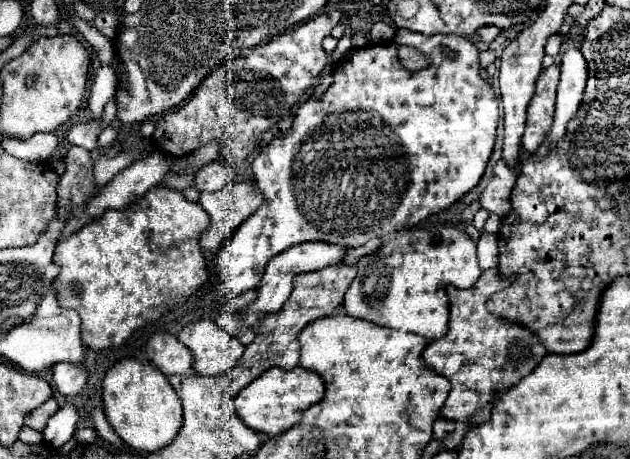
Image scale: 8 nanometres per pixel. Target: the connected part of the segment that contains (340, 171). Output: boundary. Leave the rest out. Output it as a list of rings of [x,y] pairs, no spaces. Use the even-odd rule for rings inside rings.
[[[399,29],[393,43],[422,51],[432,63],[420,71],[408,71],[400,65],[394,45],[350,51],[336,65],[332,87],[322,97],[310,97],[300,105],[292,129],[258,153],[252,173],[256,187],[264,195],[264,203],[216,253],[214,267],[220,283],[200,295],[202,305],[218,307],[230,297],[256,289],[266,263],[300,241],[322,239],[340,247],[360,247],[372,237],[386,237],[450,207],[478,183],[496,141],[498,99],[490,83],[480,77],[476,45],[458,35],[426,36],[407,29]],[[442,47],[456,51],[456,57],[444,57]],[[340,113],[368,113],[370,119],[328,119],[328,115]]]

